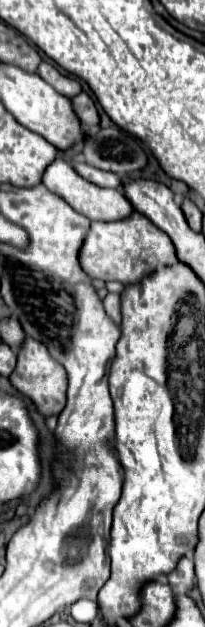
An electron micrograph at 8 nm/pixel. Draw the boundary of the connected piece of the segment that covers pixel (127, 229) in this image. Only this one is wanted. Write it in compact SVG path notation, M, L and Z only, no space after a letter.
M132 212L128 218L114 222L92 222L80 248L78 260L82 270L90 278L98 278L104 282L118 280L122 284L142 280L142 276L150 274L150 270L156 270L166 262L178 262L168 234L156 228L140 212Z

